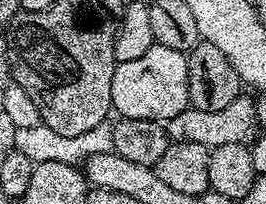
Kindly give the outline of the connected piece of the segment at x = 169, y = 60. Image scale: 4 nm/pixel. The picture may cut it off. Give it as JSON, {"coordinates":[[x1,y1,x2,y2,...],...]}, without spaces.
{"coordinates":[[154,45,136,60,119,62,112,76,112,110,115,115,165,123,190,106,186,54,176,48]]}

